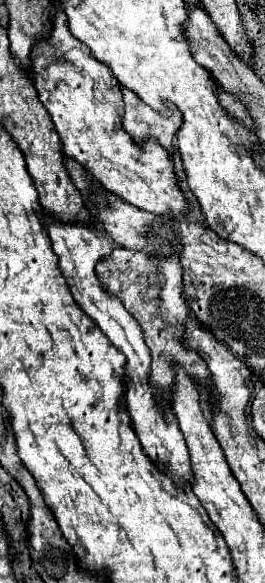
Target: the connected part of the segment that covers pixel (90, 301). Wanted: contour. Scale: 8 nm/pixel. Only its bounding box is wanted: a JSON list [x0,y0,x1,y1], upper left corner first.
[48,219,194,489]

